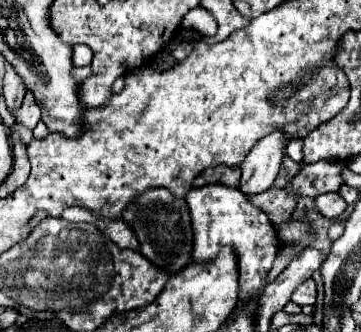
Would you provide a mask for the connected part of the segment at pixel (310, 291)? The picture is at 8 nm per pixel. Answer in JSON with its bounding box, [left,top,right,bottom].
[291,279,317,305]

